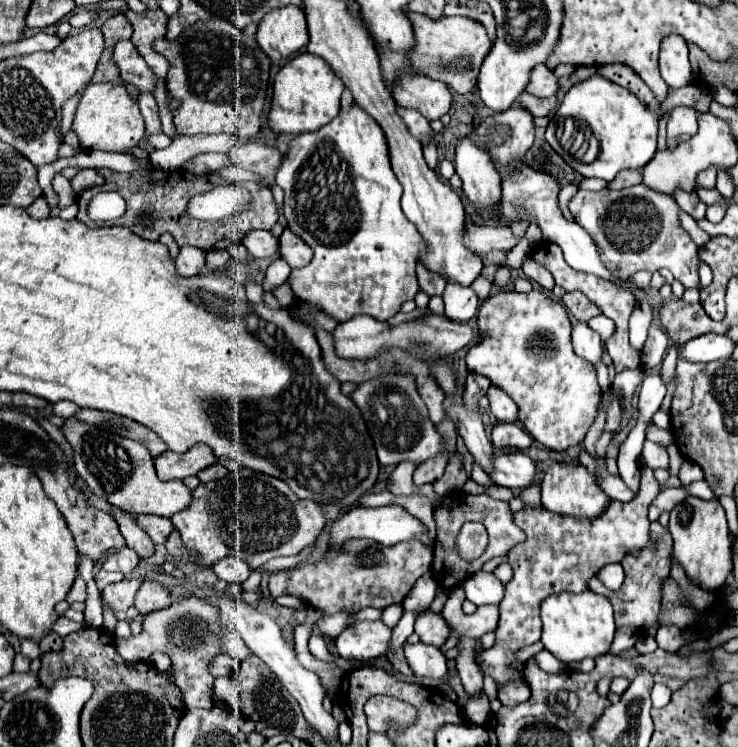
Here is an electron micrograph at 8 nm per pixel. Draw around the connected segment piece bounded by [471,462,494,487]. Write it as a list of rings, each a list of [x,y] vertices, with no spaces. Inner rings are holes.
[[[474,462],[473,464],[471,478],[478,484],[483,485],[485,487],[494,485],[494,483],[491,482],[491,479],[489,478],[489,476],[484,472],[481,466],[477,464],[476,462]]]

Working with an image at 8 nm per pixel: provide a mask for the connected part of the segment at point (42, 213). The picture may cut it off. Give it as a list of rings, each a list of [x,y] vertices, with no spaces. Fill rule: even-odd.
[[[39,196],[39,198],[27,208],[27,212],[31,214],[31,218],[47,218],[47,216],[49,216],[49,206],[47,206],[45,198]]]

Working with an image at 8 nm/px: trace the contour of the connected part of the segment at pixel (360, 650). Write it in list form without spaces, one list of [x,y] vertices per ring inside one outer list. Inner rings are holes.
[[[381,620],[375,622],[357,622],[341,632],[335,640],[335,648],[341,658],[355,658],[361,662],[375,660],[385,654],[385,646],[389,642],[391,628],[387,628]]]

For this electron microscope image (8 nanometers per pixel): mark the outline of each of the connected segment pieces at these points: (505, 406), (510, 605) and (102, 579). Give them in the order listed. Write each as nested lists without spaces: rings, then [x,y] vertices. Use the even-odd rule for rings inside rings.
[[[491,386],[487,390],[487,398],[489,398],[491,412],[499,422],[515,422],[517,420],[517,406],[503,390]]]
[[[645,468],[641,476],[641,488],[637,500],[633,502],[609,502],[605,514],[597,518],[577,520],[569,516],[557,516],[545,508],[529,510],[523,508],[513,514],[513,522],[525,532],[525,542],[511,548],[507,554],[509,564],[513,566],[513,580],[505,584],[505,598],[499,604],[499,626],[495,630],[495,644],[479,652],[479,668],[483,676],[491,676],[497,686],[507,682],[523,682],[523,662],[517,660],[517,652],[523,646],[541,640],[541,618],[539,604],[543,598],[555,592],[571,590],[583,592],[587,580],[593,578],[605,564],[621,562],[629,550],[645,550],[653,546],[649,534],[647,508],[649,502],[659,494],[659,484],[653,476],[653,470]]]
[[[99,570],[95,574],[95,582],[97,582],[97,588],[103,590],[107,584],[113,584],[113,582],[121,582],[125,576],[121,572],[105,572],[105,570]]]

